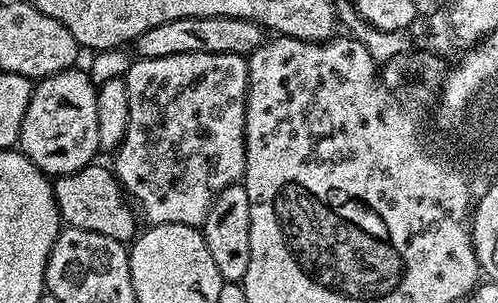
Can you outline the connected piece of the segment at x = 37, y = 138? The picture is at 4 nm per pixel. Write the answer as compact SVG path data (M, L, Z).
M84 68L63 70L49 78L39 79L32 87L26 116L22 116L22 128L18 143L20 153L25 154L38 169L49 176L73 174L81 170L83 166L93 165L95 158L92 157L101 153L98 142L97 89L98 87L91 82L87 69Z

